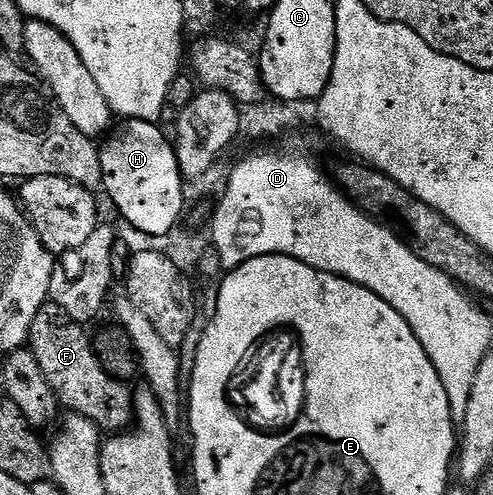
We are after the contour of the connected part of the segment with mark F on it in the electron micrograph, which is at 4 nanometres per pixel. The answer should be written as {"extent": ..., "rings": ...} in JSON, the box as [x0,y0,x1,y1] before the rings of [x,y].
{"extent":[27,301,133,433],"rings":[[[51,301],[42,305],[28,330],[27,350],[34,353],[42,373],[65,412],[81,415],[104,433],[123,433],[133,426],[133,392],[127,382],[110,377],[96,356],[96,348],[85,328],[75,323],[61,307]]]}

